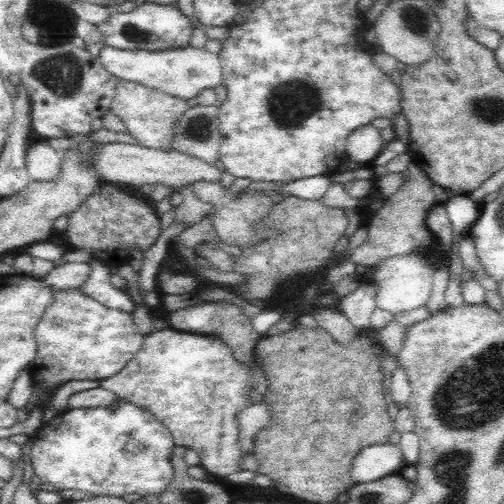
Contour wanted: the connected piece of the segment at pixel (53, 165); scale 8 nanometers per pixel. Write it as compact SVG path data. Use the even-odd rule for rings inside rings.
M44 139L27 146L26 168L34 181L47 181L57 177L60 172L62 152L57 152Z

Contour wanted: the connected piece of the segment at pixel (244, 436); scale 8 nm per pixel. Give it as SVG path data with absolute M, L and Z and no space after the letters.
M258 400L236 413L235 419L239 428L237 441L243 452L253 452L255 434L260 428L264 428L264 424L268 424L268 418L270 410L263 400Z

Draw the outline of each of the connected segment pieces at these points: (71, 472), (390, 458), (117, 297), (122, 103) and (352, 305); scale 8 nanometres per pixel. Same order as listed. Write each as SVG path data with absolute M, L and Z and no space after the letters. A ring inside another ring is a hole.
M118 398L116 404L98 408L68 409L58 419L49 420L41 432L33 435L30 452L32 468L41 485L53 490L82 490L93 495L123 497L124 494L159 495L170 484L174 474L170 457L175 447L171 430L151 412Z
M374 444L362 448L352 459L349 475L355 483L398 474L406 466L400 445Z
M91 259L88 263L90 263L90 276L84 280L80 289L105 307L132 313L134 309L132 296L126 293L125 288L118 290L112 286L110 268L96 259Z
M120 79L116 88L116 96L114 96L112 102L111 112L124 122L127 129L126 134L134 137L138 141L138 146L170 152L170 150L174 150L170 145L170 142L172 142L171 128L188 108L190 107L186 100L170 96L166 92L147 88L136 82Z
M364 281L358 288L341 297L336 304L338 309L348 317L356 330L370 328L371 314L375 308L376 283Z

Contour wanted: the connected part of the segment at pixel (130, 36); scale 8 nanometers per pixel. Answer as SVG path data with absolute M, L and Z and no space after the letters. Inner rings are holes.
M144 2L130 12L112 11L110 16L98 25L106 46L121 48L122 50L158 50L182 48L189 44L194 25L192 21L180 11L177 4L156 4Z

